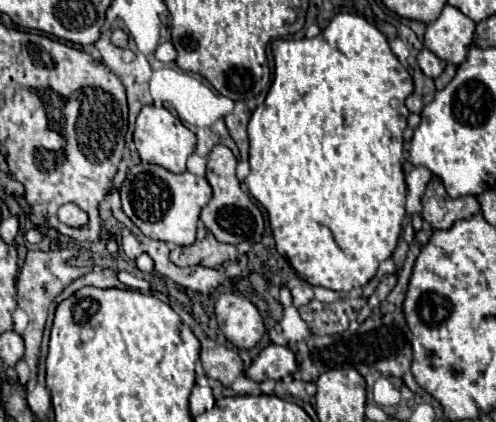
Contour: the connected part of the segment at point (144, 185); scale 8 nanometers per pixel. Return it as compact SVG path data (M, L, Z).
M142 162L128 170L126 180L120 186L120 196L124 212L142 230L144 236L162 242L174 242L178 246L190 246L196 240L200 210L212 198L212 188L202 176L194 176L190 172L172 174L158 164Z

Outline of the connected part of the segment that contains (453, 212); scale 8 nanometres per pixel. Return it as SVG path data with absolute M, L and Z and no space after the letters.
M432 176L420 202L422 202L422 218L434 230L448 230L456 220L472 218L474 214L480 212L476 196L450 198L438 176Z

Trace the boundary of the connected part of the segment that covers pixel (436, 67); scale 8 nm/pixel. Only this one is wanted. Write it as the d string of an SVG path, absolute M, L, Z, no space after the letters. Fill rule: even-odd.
M422 48L420 54L416 56L416 60L418 60L418 66L422 68L422 72L424 72L426 76L430 76L430 78L438 78L438 76L442 74L444 66L446 66L446 62L440 60L440 58L438 58L434 52L430 52L428 48Z

